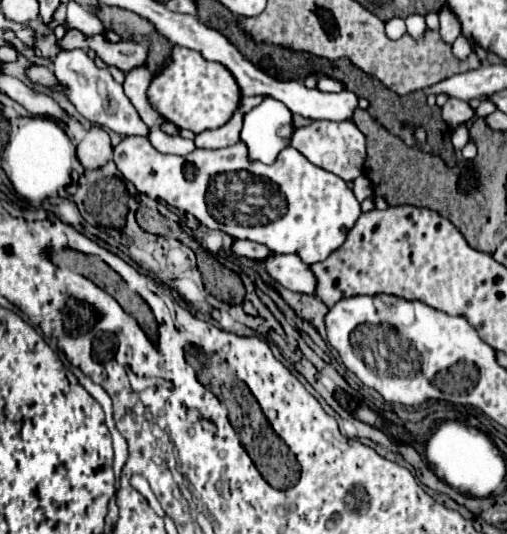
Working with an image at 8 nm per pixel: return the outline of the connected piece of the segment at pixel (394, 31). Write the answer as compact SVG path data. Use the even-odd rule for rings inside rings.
M395 17L395 19L387 21L385 31L387 31L389 39L399 39L399 37L403 37L403 35L405 35L405 21L403 21L403 19L399 19L399 17Z

